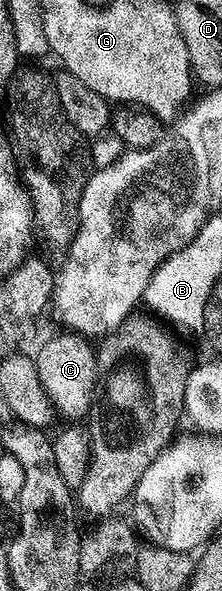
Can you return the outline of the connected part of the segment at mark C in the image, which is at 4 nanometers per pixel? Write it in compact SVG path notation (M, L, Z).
M59 333L34 356L41 385L51 397L56 410L69 421L79 421L90 412L99 385L99 357L90 338L74 333Z

